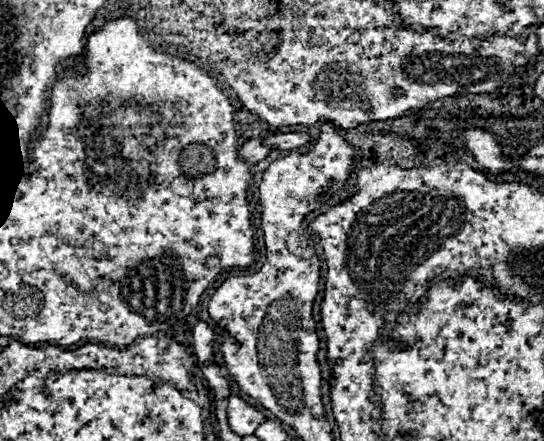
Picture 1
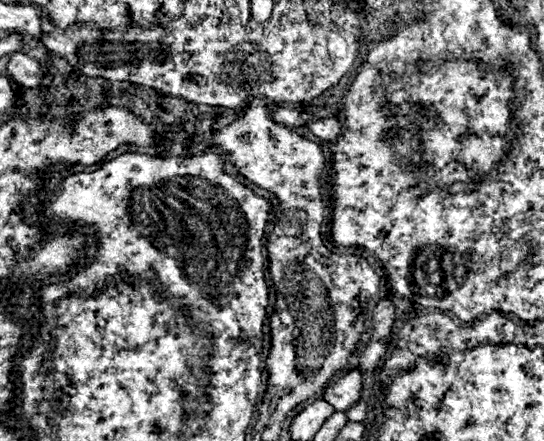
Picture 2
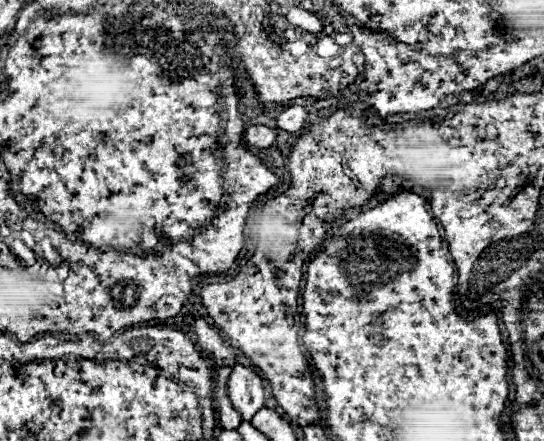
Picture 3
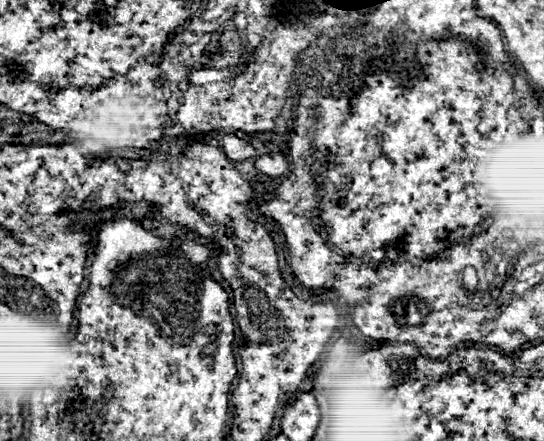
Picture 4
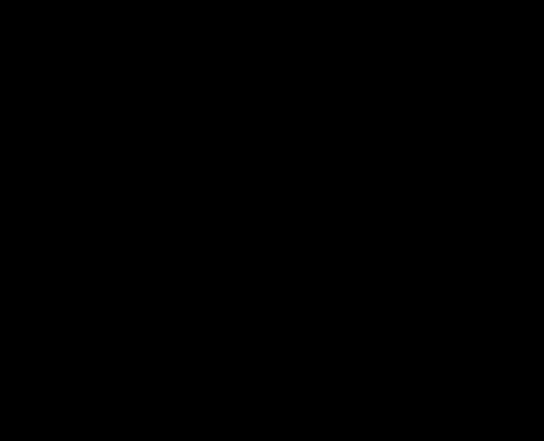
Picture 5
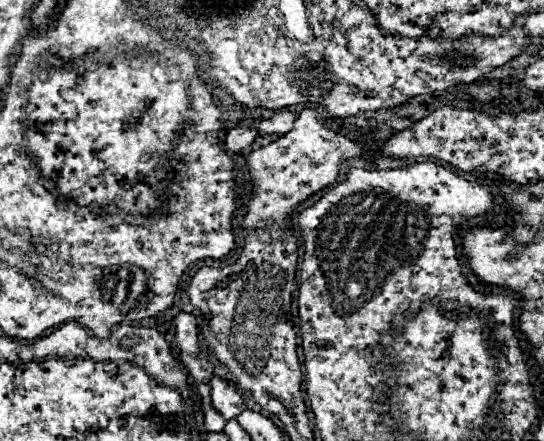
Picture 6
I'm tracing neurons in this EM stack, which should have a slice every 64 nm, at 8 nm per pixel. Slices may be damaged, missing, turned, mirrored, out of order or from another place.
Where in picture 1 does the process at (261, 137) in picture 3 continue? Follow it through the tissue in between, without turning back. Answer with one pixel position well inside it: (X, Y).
(253, 151)

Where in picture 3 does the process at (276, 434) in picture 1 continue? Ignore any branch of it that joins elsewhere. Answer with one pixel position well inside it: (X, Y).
(270, 425)

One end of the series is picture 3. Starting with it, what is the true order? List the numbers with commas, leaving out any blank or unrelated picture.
3, 4, 6, 2, 1

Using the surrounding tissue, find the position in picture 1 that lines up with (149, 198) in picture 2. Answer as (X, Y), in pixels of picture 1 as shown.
(439, 214)

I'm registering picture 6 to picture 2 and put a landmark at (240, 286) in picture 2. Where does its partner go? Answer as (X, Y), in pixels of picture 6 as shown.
(322, 295)

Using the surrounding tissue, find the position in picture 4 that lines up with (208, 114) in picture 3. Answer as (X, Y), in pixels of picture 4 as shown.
(316, 138)

